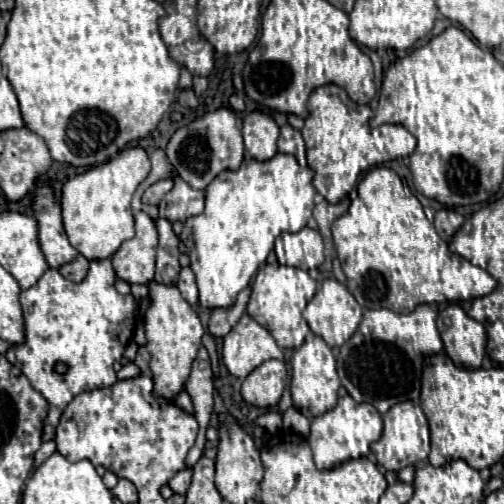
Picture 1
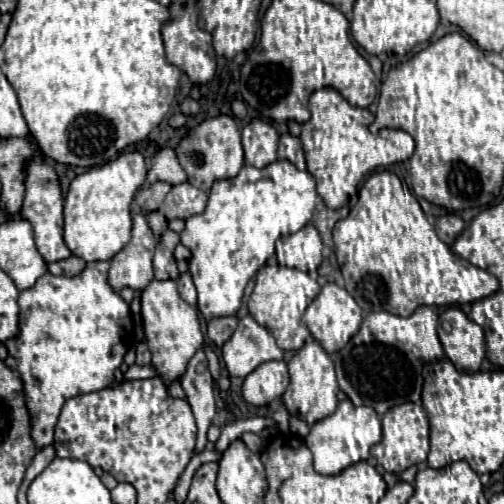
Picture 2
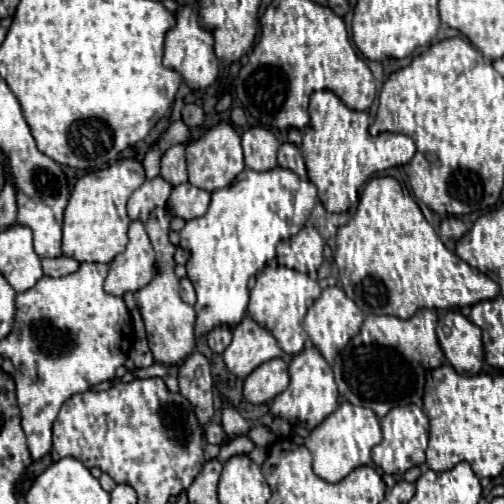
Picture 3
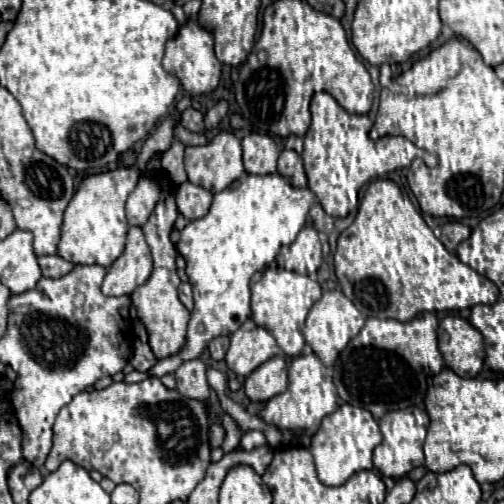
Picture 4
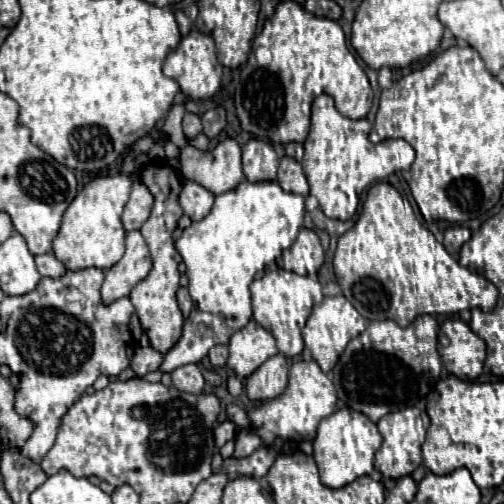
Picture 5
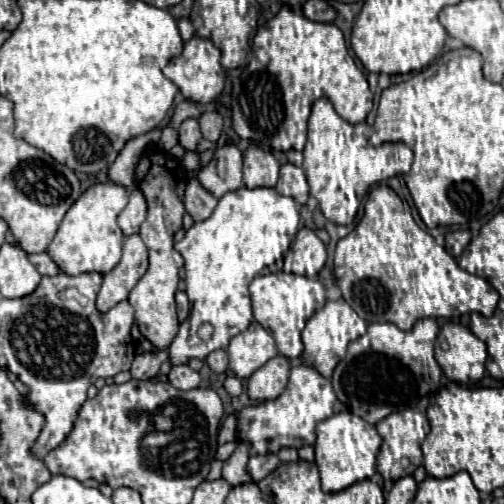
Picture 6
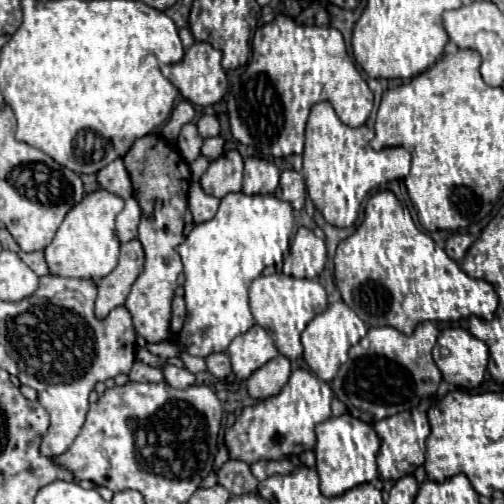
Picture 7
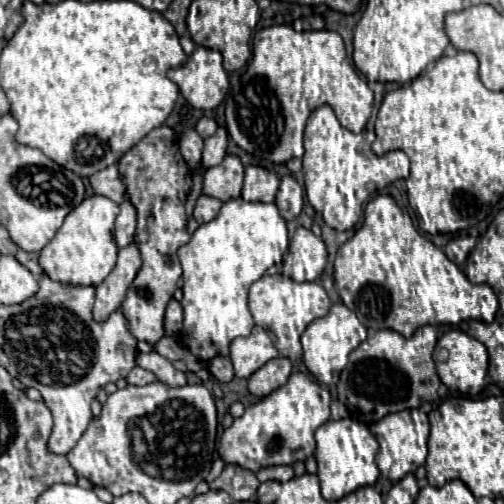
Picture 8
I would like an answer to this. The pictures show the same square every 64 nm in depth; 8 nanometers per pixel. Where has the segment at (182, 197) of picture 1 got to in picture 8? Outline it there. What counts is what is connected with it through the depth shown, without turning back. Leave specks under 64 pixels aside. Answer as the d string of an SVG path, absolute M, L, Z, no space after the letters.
M200 194L198 200L196 200L196 206L194 206L194 220L198 224L206 224L206 222L214 220L216 218L216 212L220 212L220 204L222 202L218 198Z

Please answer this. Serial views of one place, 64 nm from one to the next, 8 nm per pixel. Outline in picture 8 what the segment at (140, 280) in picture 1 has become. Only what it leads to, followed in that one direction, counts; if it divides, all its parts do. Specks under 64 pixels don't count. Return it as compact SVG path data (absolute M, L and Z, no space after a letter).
M134 242L120 248L114 270L106 276L104 282L96 286L96 304L94 304L96 322L104 322L116 308L120 308L140 266L142 266L142 258Z

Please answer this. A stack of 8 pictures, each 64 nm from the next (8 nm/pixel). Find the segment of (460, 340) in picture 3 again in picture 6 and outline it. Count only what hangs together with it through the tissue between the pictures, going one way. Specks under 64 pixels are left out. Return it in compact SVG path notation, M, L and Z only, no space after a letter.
M454 322L442 326L436 340L436 360L448 380L476 384L484 374L486 358L486 344L476 338L470 328Z

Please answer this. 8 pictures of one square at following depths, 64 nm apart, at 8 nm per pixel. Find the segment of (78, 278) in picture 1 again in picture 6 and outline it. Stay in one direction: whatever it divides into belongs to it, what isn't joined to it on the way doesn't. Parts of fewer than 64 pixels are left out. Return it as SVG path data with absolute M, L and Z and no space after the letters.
M42 252L42 254L30 254L28 258L30 258L30 260L32 260L32 264L38 268L38 272L40 272L40 274L56 276L56 274L60 272L60 268L54 264L54 260L52 260L46 252Z

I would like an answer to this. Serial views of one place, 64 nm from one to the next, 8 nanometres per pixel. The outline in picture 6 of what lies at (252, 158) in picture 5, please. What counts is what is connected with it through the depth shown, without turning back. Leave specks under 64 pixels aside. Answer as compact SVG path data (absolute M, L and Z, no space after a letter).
M250 146L244 152L244 184L248 188L256 188L256 184L268 184L268 188L276 186L278 170L280 162L272 152L260 146Z

